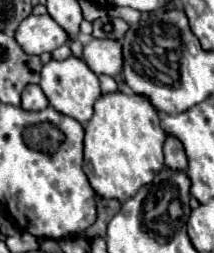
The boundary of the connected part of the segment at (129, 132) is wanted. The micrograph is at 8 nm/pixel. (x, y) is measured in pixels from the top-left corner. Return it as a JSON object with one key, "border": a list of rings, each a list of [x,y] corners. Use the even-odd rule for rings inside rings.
{"border":[[[117,91],[101,95],[93,109],[95,113],[85,127],[83,171],[99,197],[125,203],[163,169],[163,143],[167,135],[147,97]]]}

